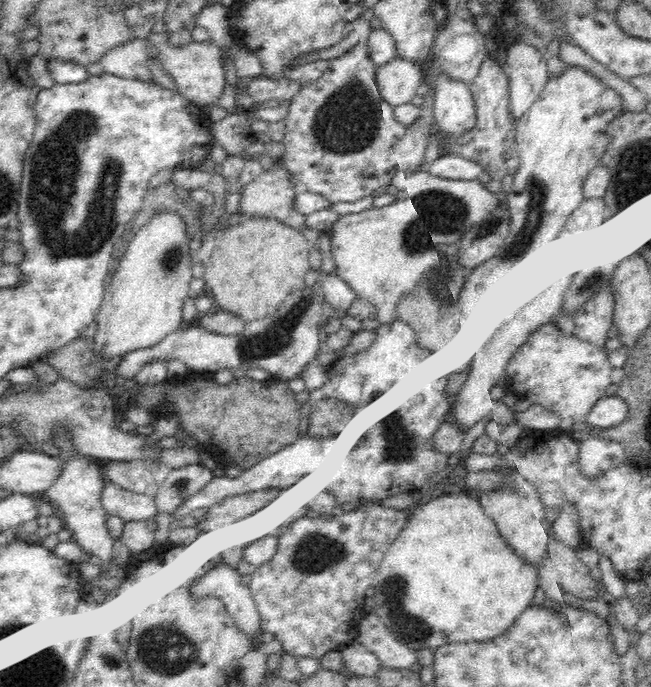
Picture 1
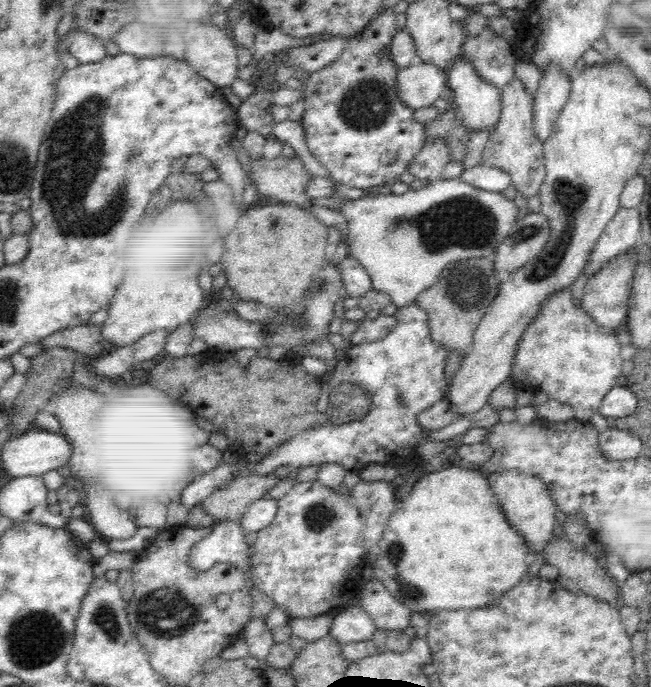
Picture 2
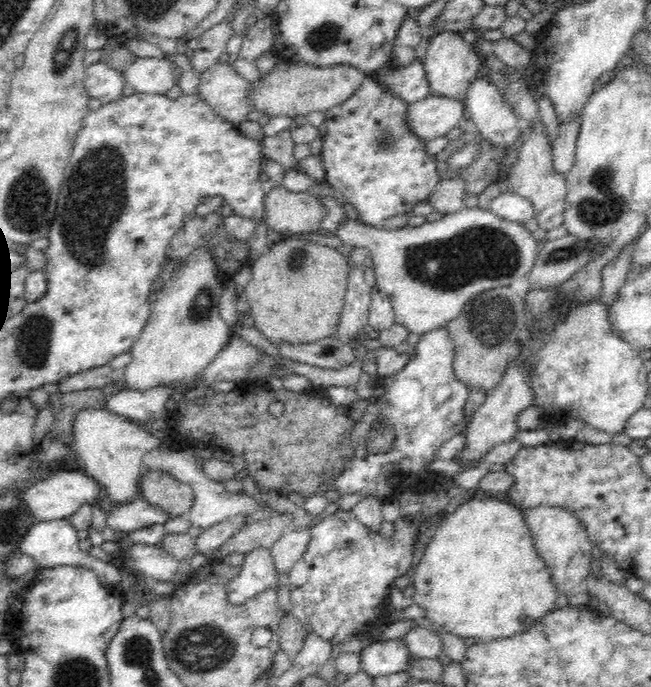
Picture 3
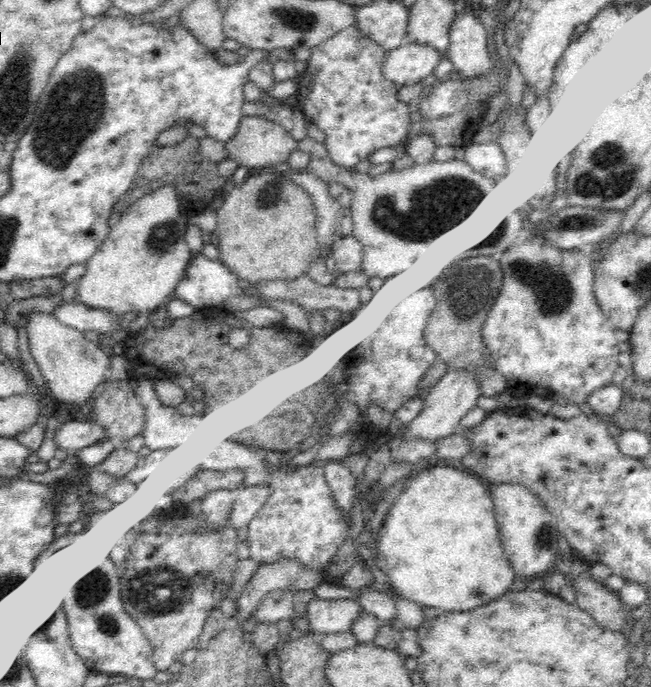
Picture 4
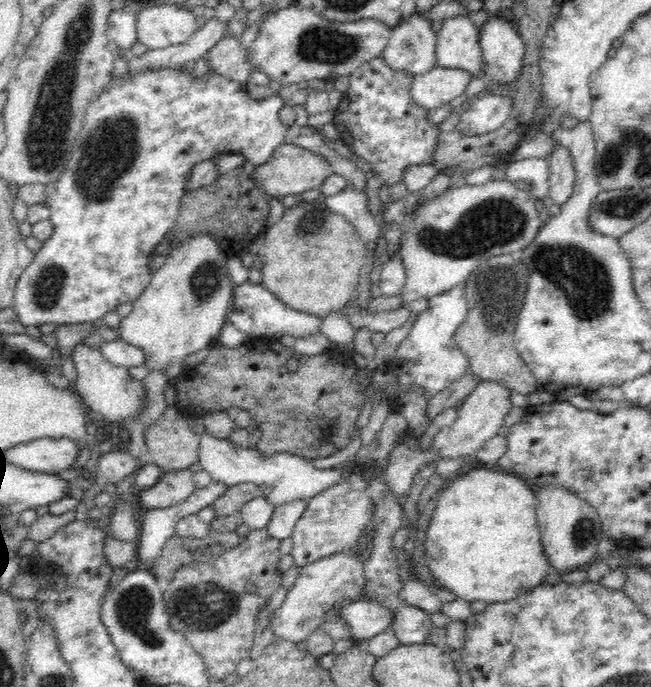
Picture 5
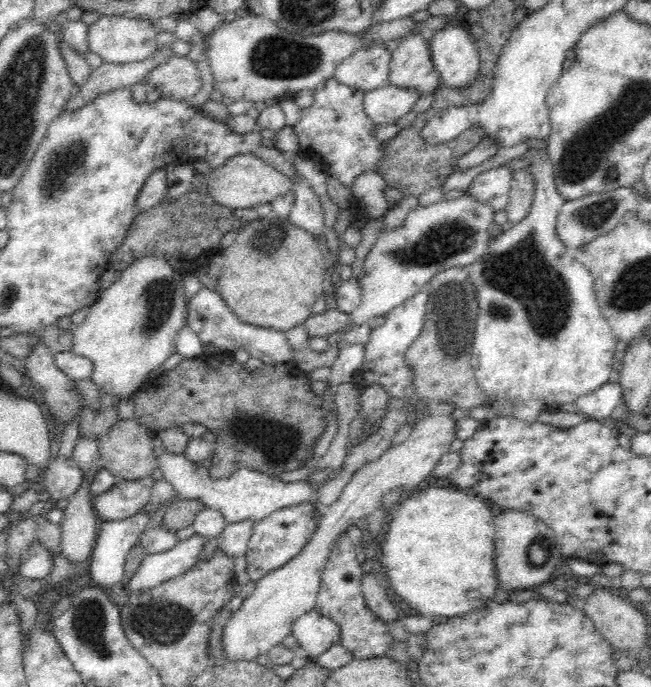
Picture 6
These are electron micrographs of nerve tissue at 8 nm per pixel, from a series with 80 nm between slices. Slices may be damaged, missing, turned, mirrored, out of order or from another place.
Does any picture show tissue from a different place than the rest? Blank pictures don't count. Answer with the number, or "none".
none

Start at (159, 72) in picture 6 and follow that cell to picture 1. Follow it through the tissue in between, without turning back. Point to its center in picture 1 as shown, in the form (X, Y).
(196, 68)

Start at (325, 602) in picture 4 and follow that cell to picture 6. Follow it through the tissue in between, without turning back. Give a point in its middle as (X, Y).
(315, 633)

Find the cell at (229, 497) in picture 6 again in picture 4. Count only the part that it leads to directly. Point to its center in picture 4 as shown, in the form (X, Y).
(165, 429)

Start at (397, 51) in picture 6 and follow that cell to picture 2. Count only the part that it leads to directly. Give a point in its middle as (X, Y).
(438, 38)

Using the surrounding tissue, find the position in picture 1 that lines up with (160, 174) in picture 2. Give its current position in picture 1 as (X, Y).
(140, 195)

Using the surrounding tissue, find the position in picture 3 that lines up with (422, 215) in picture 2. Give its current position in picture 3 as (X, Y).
(447, 243)

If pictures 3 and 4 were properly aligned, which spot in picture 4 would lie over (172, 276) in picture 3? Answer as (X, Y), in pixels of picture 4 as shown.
(142, 193)

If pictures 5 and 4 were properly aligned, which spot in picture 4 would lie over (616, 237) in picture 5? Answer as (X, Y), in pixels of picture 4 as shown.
(586, 247)

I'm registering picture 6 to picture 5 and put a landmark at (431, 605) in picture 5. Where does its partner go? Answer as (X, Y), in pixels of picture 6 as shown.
(389, 617)

